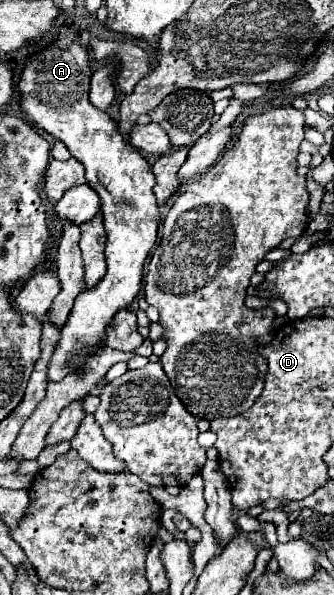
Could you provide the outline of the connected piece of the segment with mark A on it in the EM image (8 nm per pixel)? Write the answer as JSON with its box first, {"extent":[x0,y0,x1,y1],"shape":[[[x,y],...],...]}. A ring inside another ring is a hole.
{"extent":[20,28,160,382],"shape":[[[60,28],[60,38],[52,42],[52,46],[36,52],[26,64],[20,78],[20,94],[22,94],[22,110],[28,120],[38,128],[48,132],[52,138],[62,140],[70,154],[84,164],[86,180],[92,190],[100,196],[100,210],[104,216],[106,230],[106,262],[108,272],[104,280],[96,288],[82,290],[74,302],[74,310],[62,328],[62,338],[58,342],[58,350],[50,360],[48,378],[58,382],[70,370],[82,366],[82,356],[94,352],[102,344],[102,336],[110,318],[132,304],[138,290],[142,288],[142,272],[144,262],[150,248],[156,242],[156,230],[160,224],[160,212],[154,198],[154,174],[150,164],[140,156],[138,150],[130,148],[124,136],[118,132],[116,122],[102,110],[88,106],[88,90],[90,90],[90,58],[86,50],[82,50],[80,36],[70,28]],[[76,352],[76,358],[70,366],[66,366],[68,354]]]}

